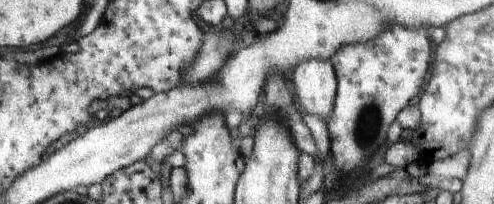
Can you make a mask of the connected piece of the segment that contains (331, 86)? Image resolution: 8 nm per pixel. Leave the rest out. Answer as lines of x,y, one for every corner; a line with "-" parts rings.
331,59
305,60
293,70
293,84
295,84
294,101
302,115
321,116
325,122
332,118
337,98
338,77
333,70

